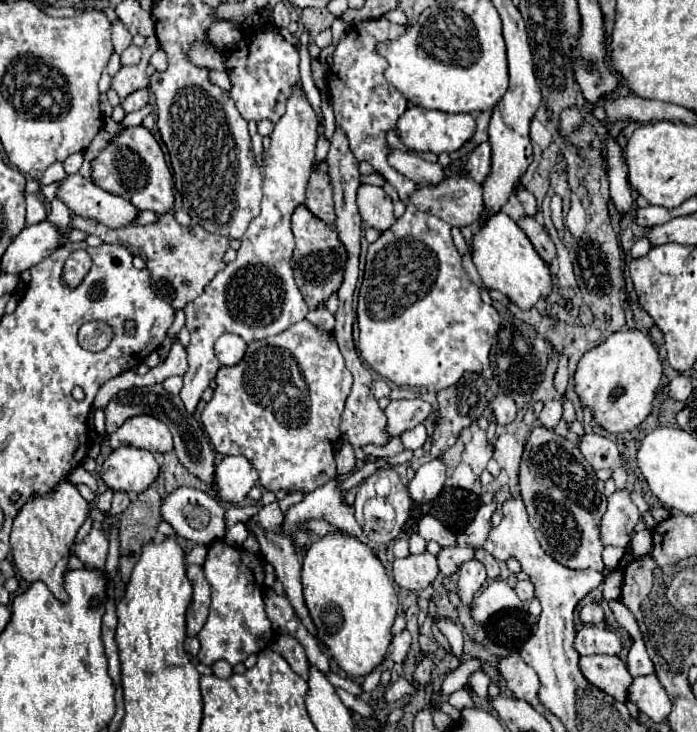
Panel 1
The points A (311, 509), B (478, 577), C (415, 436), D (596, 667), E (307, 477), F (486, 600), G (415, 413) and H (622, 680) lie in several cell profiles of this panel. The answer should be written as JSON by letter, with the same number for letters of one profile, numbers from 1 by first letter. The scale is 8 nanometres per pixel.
{"A":1,"B":2,"C":3,"D":4,"E":5,"F":6,"G":7,"H":4}

